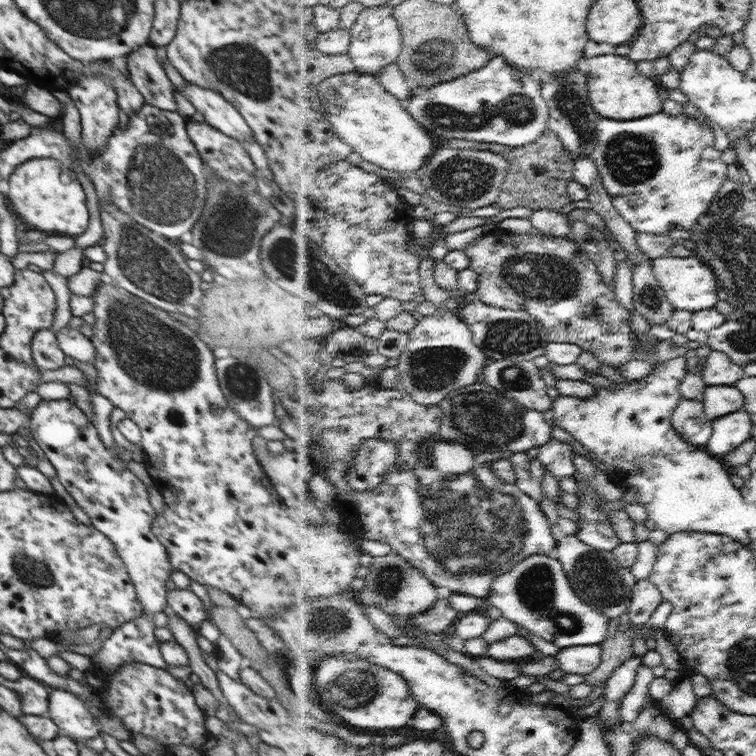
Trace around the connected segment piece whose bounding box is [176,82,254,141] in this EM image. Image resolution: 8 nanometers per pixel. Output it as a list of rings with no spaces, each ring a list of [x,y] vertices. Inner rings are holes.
[[[189,82],[176,89],[194,105],[198,113],[204,115],[205,122],[216,130],[239,141],[251,140],[254,137],[239,110],[220,93]]]

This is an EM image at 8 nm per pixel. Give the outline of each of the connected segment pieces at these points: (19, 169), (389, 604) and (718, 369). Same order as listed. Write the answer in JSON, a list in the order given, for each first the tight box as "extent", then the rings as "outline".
[{"extent":[4,158,90,237],"outline":[[[31,158],[16,167],[4,184],[8,206],[30,230],[41,230],[50,235],[75,237],[87,228],[90,212],[86,195],[76,173],[63,162],[53,158]]]},{"extent":[357,554,440,616],"outline":[[[400,554],[375,557],[370,569],[369,575],[366,576],[366,585],[357,593],[360,602],[364,605],[381,607],[391,616],[408,616],[428,613],[428,610],[440,601],[436,583],[432,582],[423,570],[416,568]]]},{"extent":[701,351,745,385],"outline":[[[712,351],[701,367],[704,380],[710,385],[736,385],[745,376],[743,366],[722,351]]]}]

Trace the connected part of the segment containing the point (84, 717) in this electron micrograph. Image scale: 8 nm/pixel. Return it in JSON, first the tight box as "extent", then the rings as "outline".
{"extent":[48,689,99,744],"outline":[[[50,689],[48,716],[56,723],[61,734],[73,738],[76,744],[99,735],[98,716],[87,709],[84,701],[64,689]]]}

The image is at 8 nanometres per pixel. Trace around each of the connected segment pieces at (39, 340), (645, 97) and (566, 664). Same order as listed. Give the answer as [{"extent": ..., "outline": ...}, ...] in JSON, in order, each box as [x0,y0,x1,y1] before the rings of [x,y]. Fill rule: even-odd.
[{"extent":[31,329,64,370],"outline":[[[40,329],[34,333],[31,358],[41,370],[56,370],[64,366],[64,356],[57,343],[57,336],[51,329]]]},{"extent":[589,54,665,120],"outline":[[[604,54],[589,60],[592,74],[589,74],[589,91],[592,104],[602,118],[635,120],[652,117],[665,110],[665,100],[660,96],[661,83],[654,77],[644,76],[638,62],[618,54]]]},{"extent":[555,645,603,675],"outline":[[[576,645],[561,649],[555,656],[566,673],[590,675],[603,664],[603,645]]]}]

